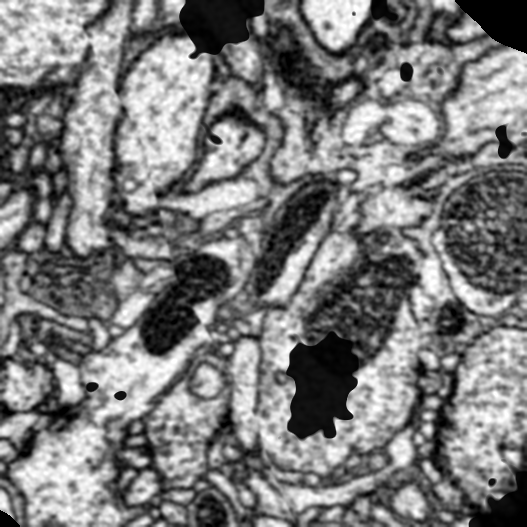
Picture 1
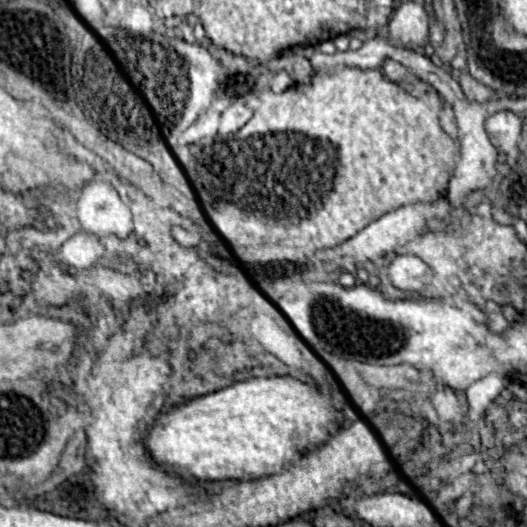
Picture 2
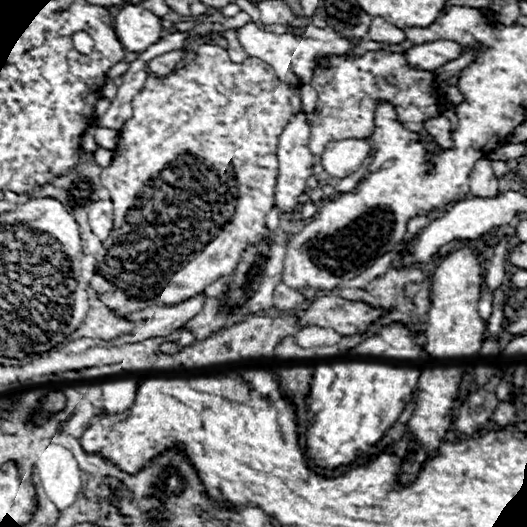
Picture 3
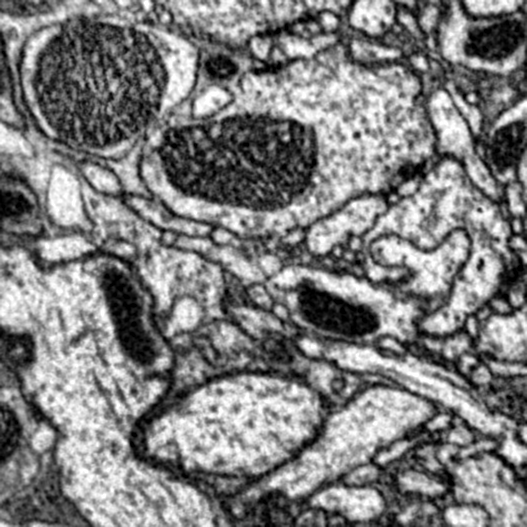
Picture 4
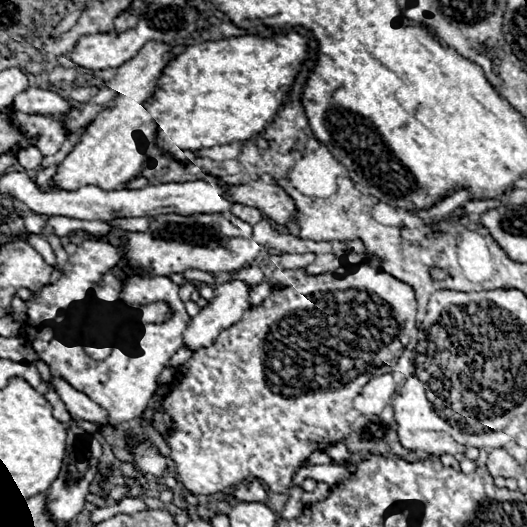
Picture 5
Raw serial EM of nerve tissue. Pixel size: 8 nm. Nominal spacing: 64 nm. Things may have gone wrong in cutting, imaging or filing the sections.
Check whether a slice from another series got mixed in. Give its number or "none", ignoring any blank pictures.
none

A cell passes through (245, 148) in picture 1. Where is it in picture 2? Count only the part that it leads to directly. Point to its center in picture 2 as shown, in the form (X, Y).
(233, 358)

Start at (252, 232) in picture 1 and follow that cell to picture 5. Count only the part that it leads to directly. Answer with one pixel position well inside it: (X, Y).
(249, 215)

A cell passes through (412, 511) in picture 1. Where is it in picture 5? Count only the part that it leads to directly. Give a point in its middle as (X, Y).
(251, 525)

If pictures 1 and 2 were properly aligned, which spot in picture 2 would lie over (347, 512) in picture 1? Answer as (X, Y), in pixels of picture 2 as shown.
(454, 64)

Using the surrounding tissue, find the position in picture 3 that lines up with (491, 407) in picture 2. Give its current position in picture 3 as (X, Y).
(498, 182)

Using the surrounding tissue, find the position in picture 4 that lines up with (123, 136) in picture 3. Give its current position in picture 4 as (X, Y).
(284, 66)

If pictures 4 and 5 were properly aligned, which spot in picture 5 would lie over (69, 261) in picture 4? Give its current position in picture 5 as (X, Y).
(444, 186)

